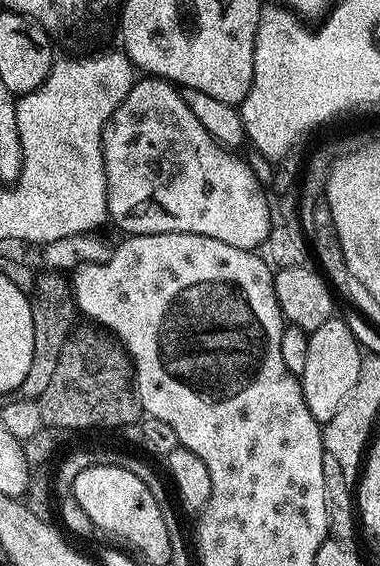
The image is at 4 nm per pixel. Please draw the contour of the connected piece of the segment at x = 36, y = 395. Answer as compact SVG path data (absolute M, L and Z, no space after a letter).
M53 269L44 270L43 274L39 273L34 278L30 303L32 305L32 329L35 332L35 349L32 351L28 375L24 378L23 385L17 390L18 394L27 401L39 399L45 394L55 371L55 365L58 363L57 354L61 349L61 340L68 336L69 323L76 312L70 280L62 272Z

